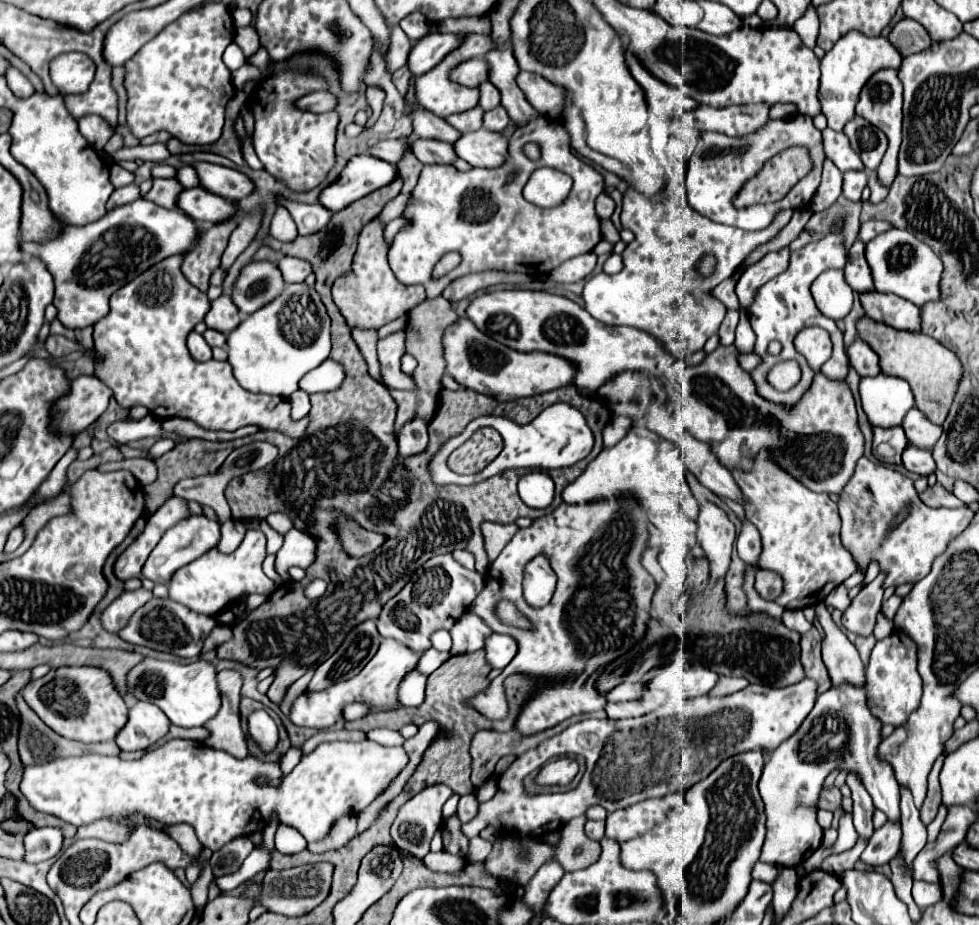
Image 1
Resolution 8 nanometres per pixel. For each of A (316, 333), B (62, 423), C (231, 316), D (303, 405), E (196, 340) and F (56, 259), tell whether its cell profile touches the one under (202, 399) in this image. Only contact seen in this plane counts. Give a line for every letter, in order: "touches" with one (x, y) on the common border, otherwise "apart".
A: touches (248, 389)
B: touches (105, 384)
C: touches (206, 311)
D: touches (290, 412)
E: touches (189, 350)
F: touches (131, 280)

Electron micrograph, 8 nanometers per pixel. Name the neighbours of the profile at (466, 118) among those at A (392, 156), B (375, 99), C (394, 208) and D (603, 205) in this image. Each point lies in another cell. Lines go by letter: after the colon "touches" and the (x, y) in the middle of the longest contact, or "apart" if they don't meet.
A: apart
B: apart
C: apart
D: apart

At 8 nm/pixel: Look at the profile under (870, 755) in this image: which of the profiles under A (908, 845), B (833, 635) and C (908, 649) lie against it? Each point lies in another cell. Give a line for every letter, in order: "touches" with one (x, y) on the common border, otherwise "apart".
A: touches (899, 804)
B: touches (847, 684)
C: touches (870, 708)

